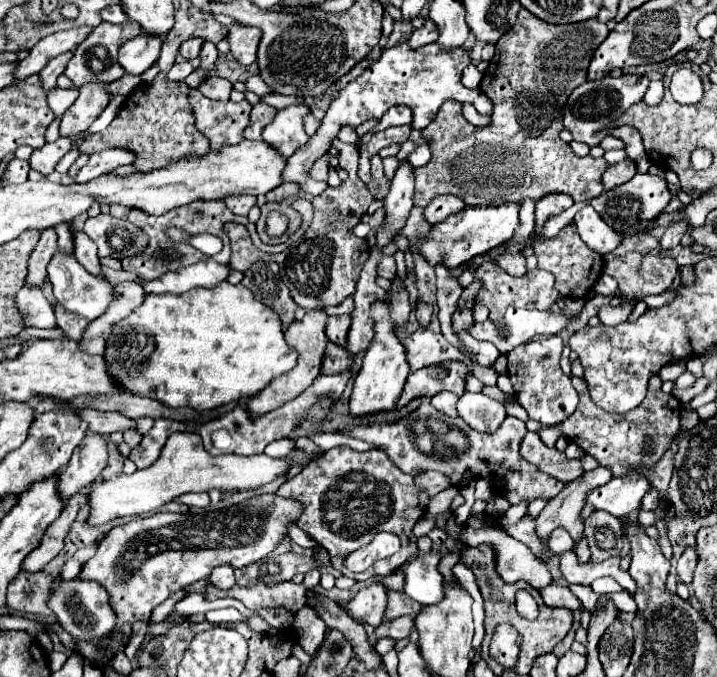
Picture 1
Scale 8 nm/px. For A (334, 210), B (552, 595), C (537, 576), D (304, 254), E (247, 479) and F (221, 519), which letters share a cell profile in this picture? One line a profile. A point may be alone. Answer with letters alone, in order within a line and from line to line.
A D
B
C
E
F

